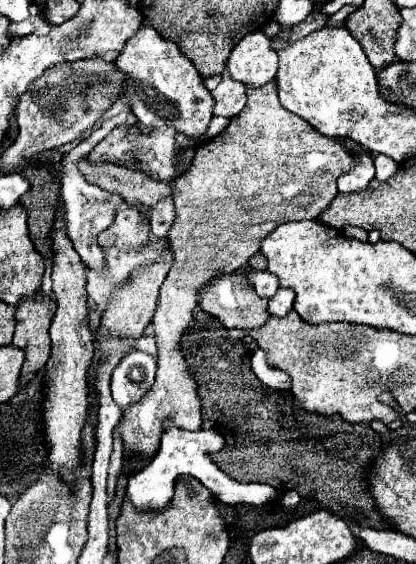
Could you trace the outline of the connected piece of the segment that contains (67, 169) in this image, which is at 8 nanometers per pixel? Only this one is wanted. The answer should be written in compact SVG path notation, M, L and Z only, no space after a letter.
M119 115L119 117L113 117L105 123L101 123L89 137L81 139L67 155L63 155L63 187L61 187L61 197L63 197L63 215L65 215L65 225L67 225L67 237L71 239L73 243L73 249L79 253L81 261L93 269L103 269L103 251L97 243L97 235L101 231L105 231L109 225L111 225L111 219L115 219L115 211L117 207L123 207L123 197L121 195L109 195L107 191L87 183L83 179L83 175L77 171L77 161L81 157L87 157L91 153L91 149L103 141L117 125L125 123L125 115Z

